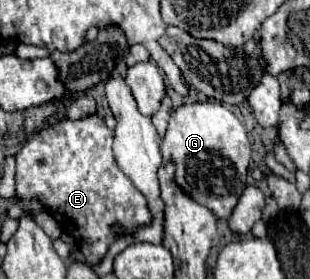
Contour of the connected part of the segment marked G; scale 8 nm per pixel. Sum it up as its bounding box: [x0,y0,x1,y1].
[160,102,250,218]

